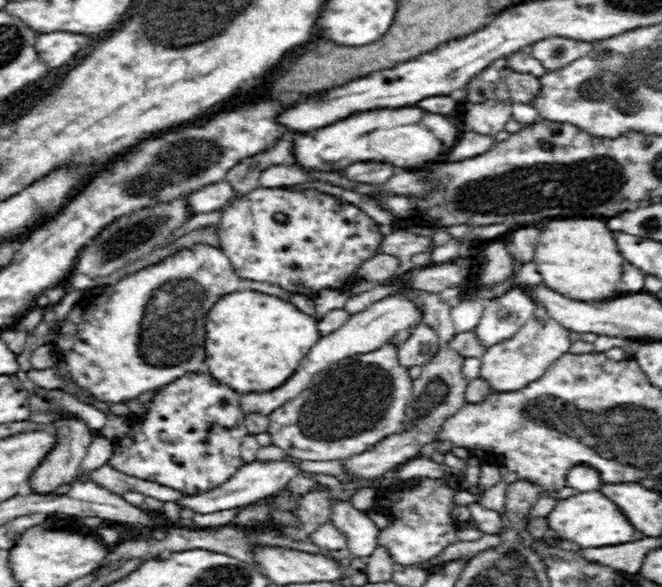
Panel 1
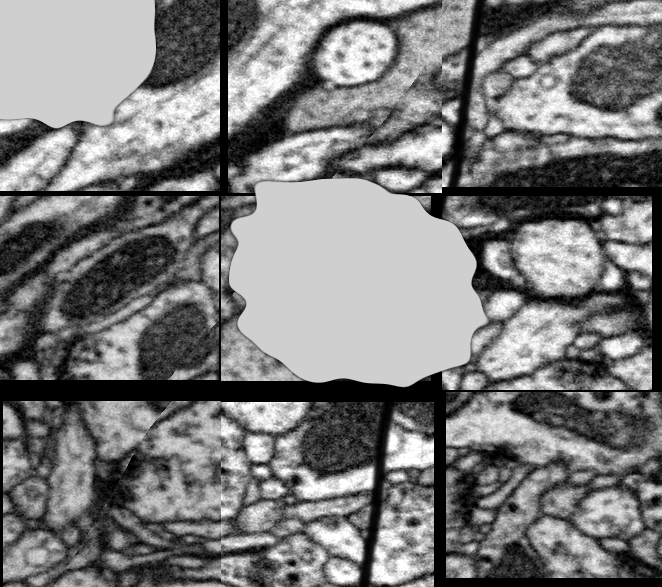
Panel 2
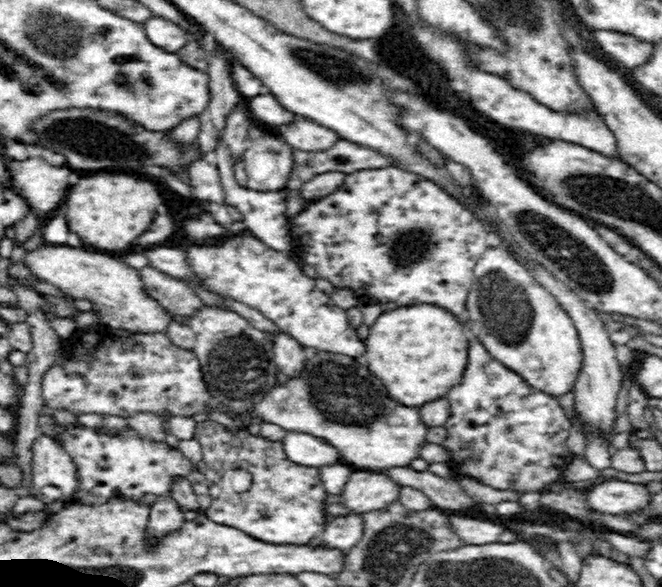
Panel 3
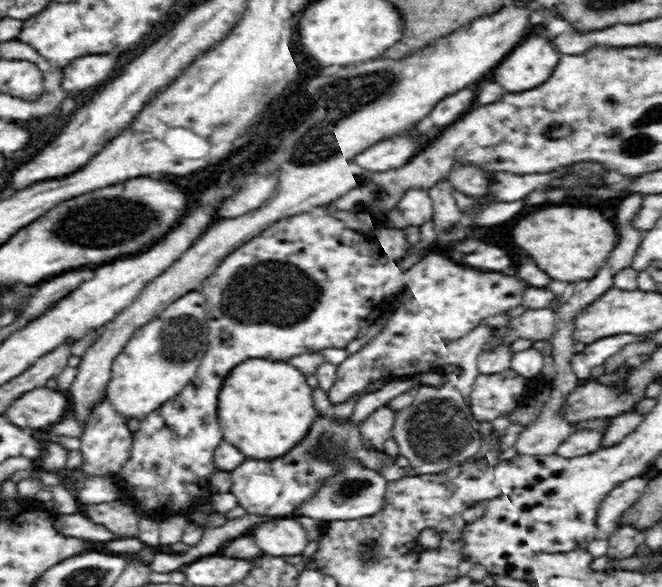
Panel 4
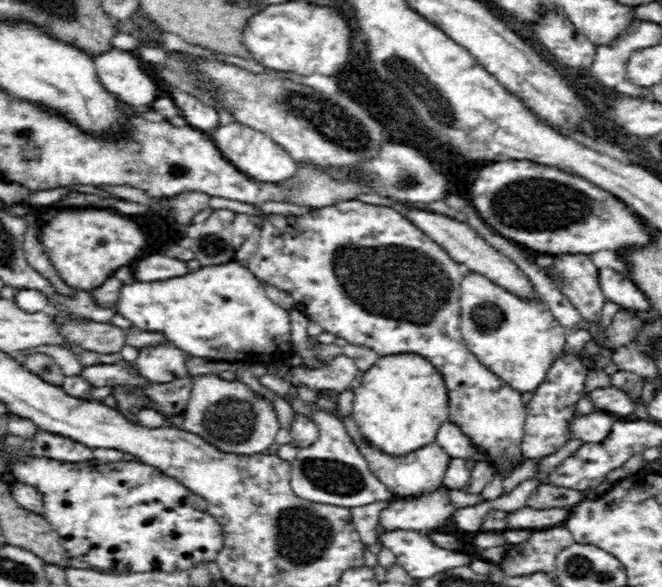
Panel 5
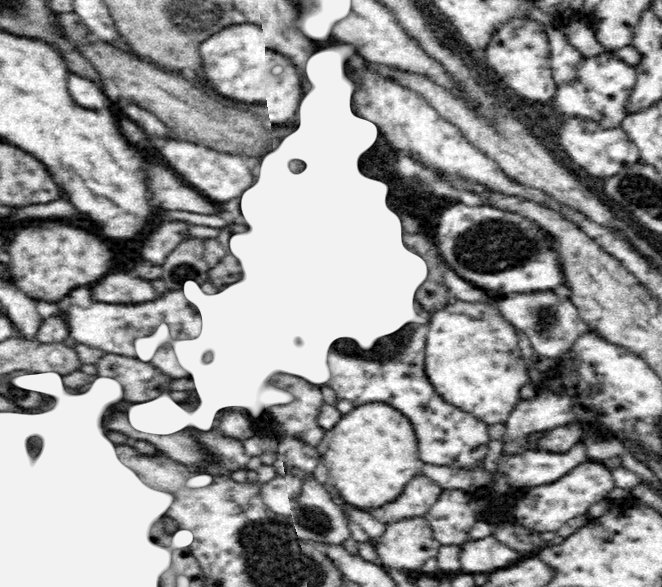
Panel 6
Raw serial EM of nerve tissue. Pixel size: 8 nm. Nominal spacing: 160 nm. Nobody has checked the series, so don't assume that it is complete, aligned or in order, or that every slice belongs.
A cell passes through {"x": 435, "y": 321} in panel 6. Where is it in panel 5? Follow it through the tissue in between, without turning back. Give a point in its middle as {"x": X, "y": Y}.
{"x": 518, "y": 339}

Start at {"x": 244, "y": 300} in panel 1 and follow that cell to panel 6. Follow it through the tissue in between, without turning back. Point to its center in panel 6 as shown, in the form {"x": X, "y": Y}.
{"x": 372, "y": 454}

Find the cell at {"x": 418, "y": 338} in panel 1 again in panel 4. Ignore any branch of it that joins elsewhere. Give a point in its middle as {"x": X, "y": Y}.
{"x": 378, "y": 428}

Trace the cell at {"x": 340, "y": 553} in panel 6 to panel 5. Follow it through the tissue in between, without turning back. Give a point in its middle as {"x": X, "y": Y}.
{"x": 415, "y": 553}

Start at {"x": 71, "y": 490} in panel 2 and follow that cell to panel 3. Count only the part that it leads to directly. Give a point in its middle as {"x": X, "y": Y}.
{"x": 600, "y": 376}

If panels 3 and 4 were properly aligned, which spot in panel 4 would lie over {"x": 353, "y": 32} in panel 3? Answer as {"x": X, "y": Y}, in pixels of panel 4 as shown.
{"x": 337, "y": 59}

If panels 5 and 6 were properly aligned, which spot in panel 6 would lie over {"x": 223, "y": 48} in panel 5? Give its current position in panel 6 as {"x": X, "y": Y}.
{"x": 190, "y": 70}

